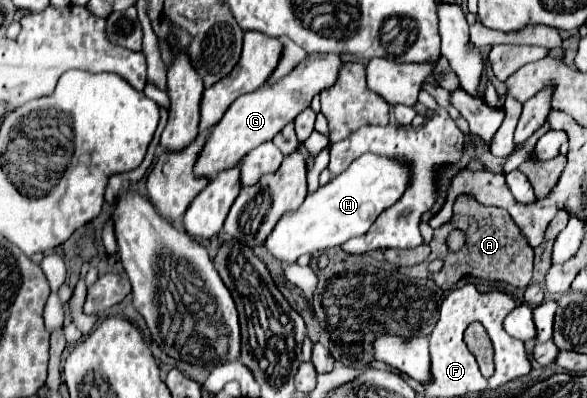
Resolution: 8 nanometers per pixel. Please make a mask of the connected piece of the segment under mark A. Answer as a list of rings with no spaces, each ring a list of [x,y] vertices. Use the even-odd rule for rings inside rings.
[[[460,197],[456,207],[454,207],[454,221],[436,229],[434,237],[430,241],[432,253],[430,257],[414,267],[408,267],[404,271],[406,277],[412,279],[432,279],[440,289],[452,289],[462,277],[480,277],[480,279],[490,279],[490,281],[502,281],[508,283],[512,287],[528,287],[530,279],[532,279],[532,261],[534,261],[534,253],[528,247],[528,243],[524,241],[524,237],[520,235],[518,227],[514,225],[512,217],[498,207],[484,207],[480,205],[476,199],[472,197]],[[450,229],[460,229],[466,235],[466,243],[460,251],[450,251],[446,247],[446,237],[450,235]],[[432,259],[444,259],[444,267],[440,269],[440,273],[432,273],[428,271],[428,263]]]

